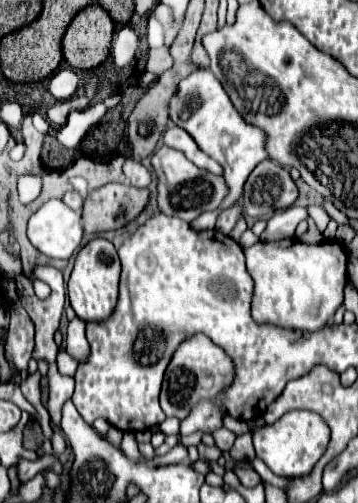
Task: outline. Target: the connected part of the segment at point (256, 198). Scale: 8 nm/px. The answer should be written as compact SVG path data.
M263 160L249 174L243 188L243 210L247 216L271 216L275 210L291 206L297 198L297 186L289 170L273 160Z

